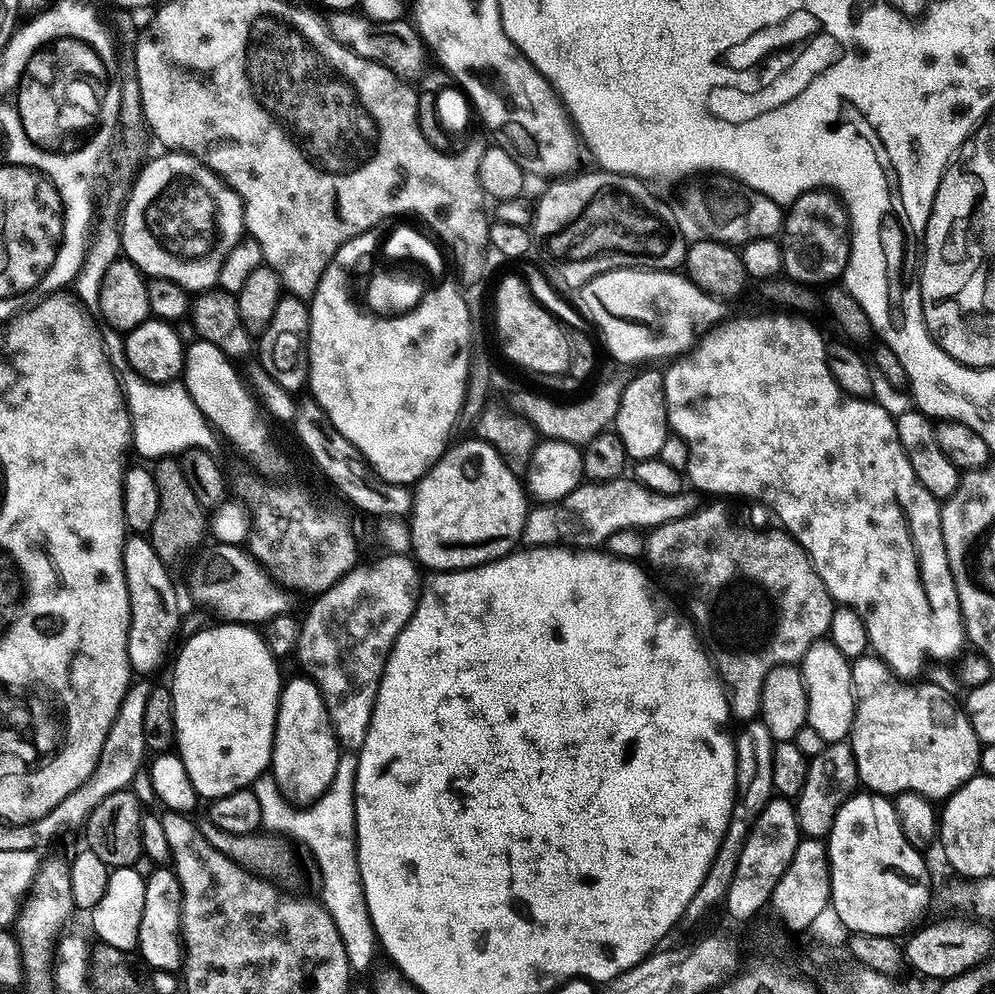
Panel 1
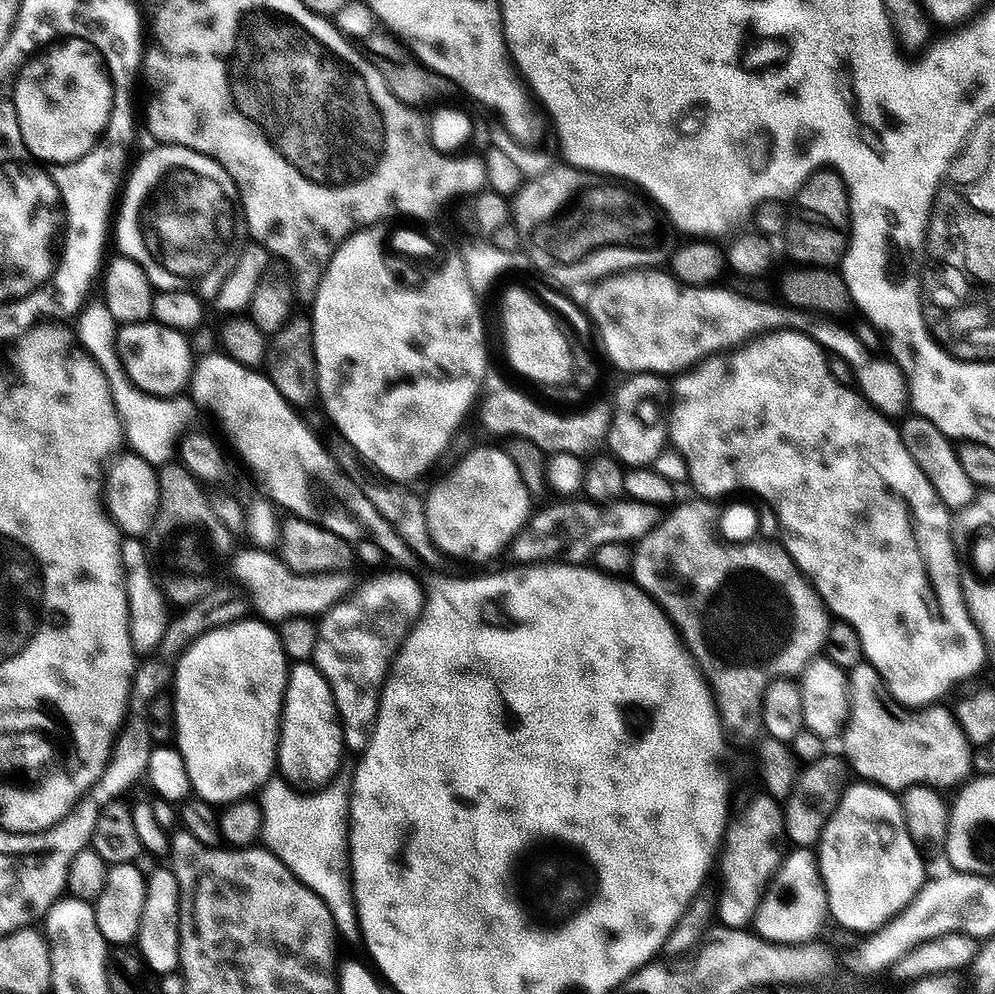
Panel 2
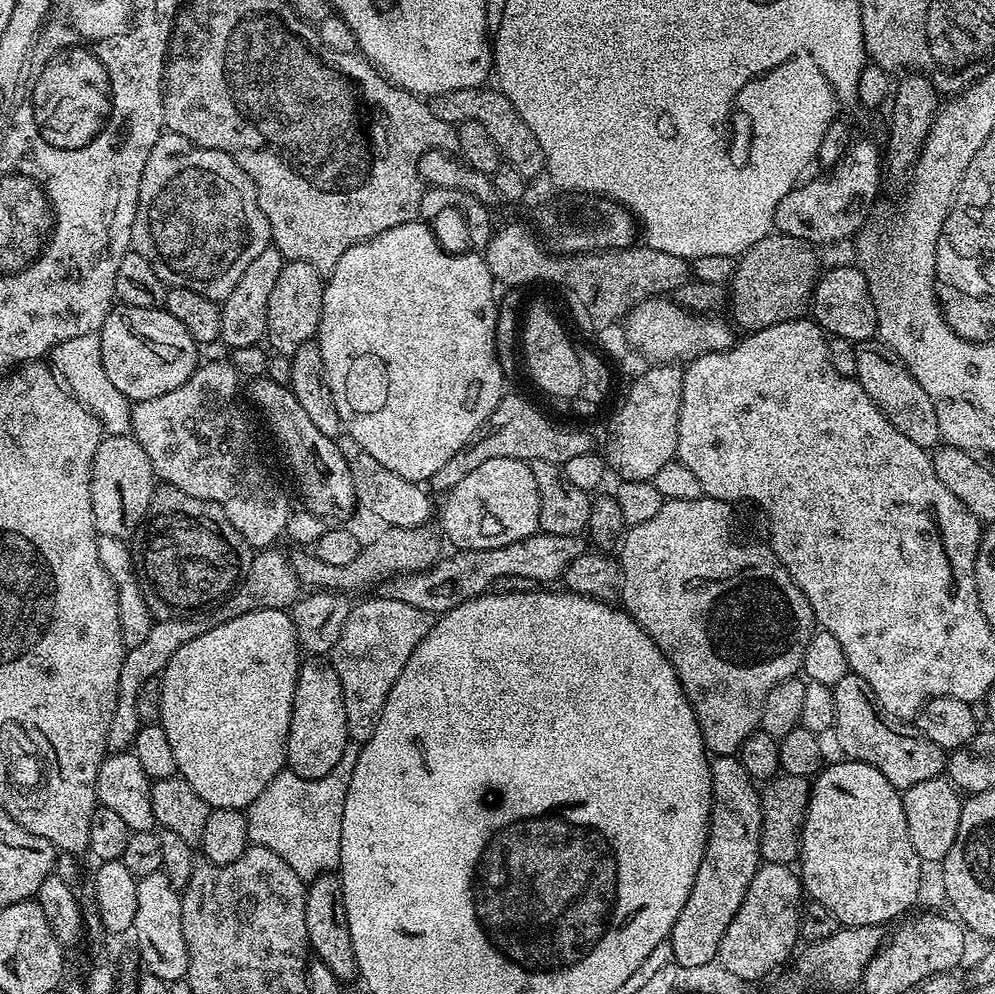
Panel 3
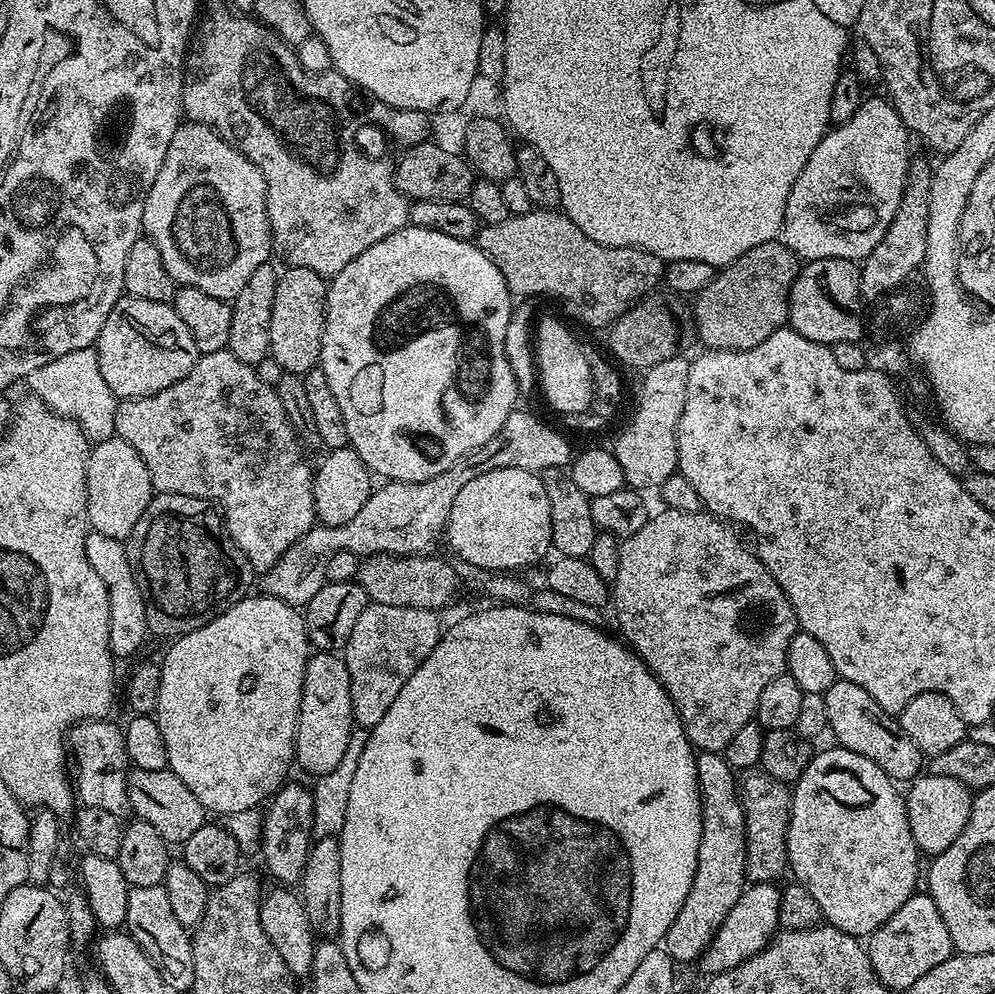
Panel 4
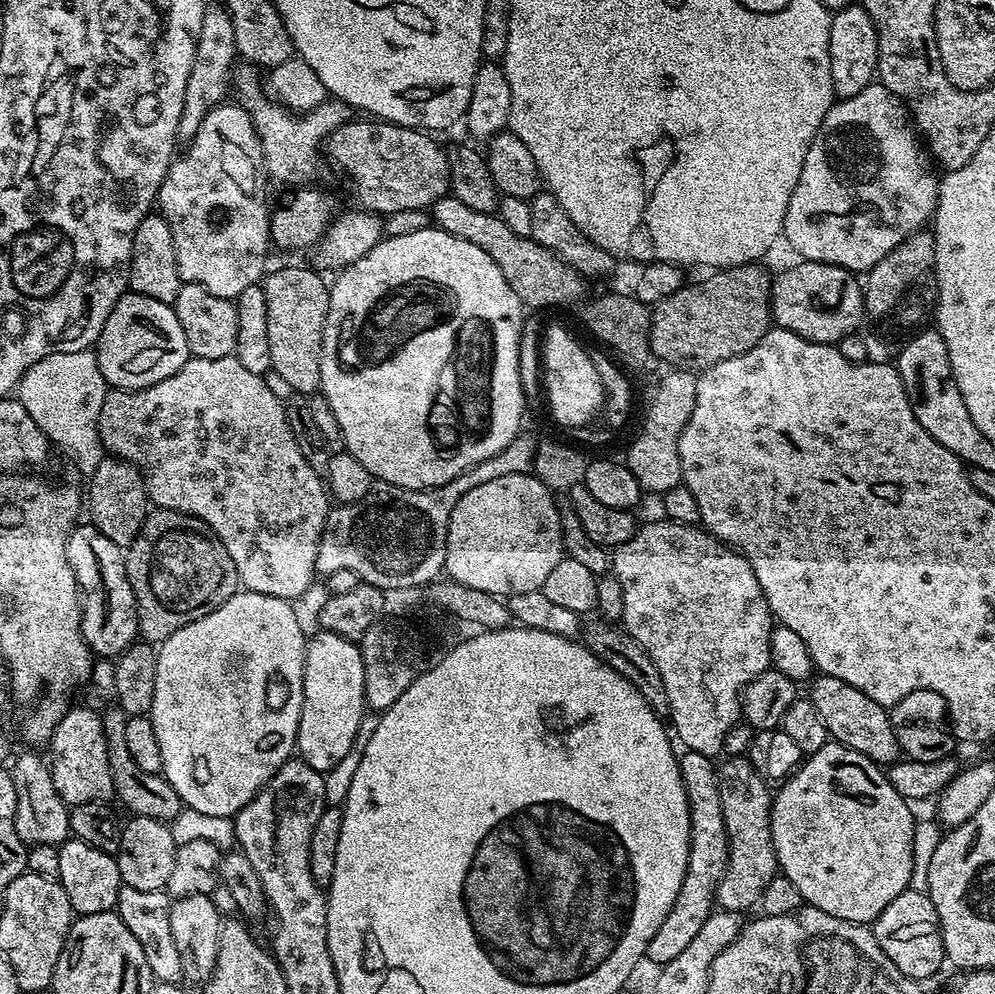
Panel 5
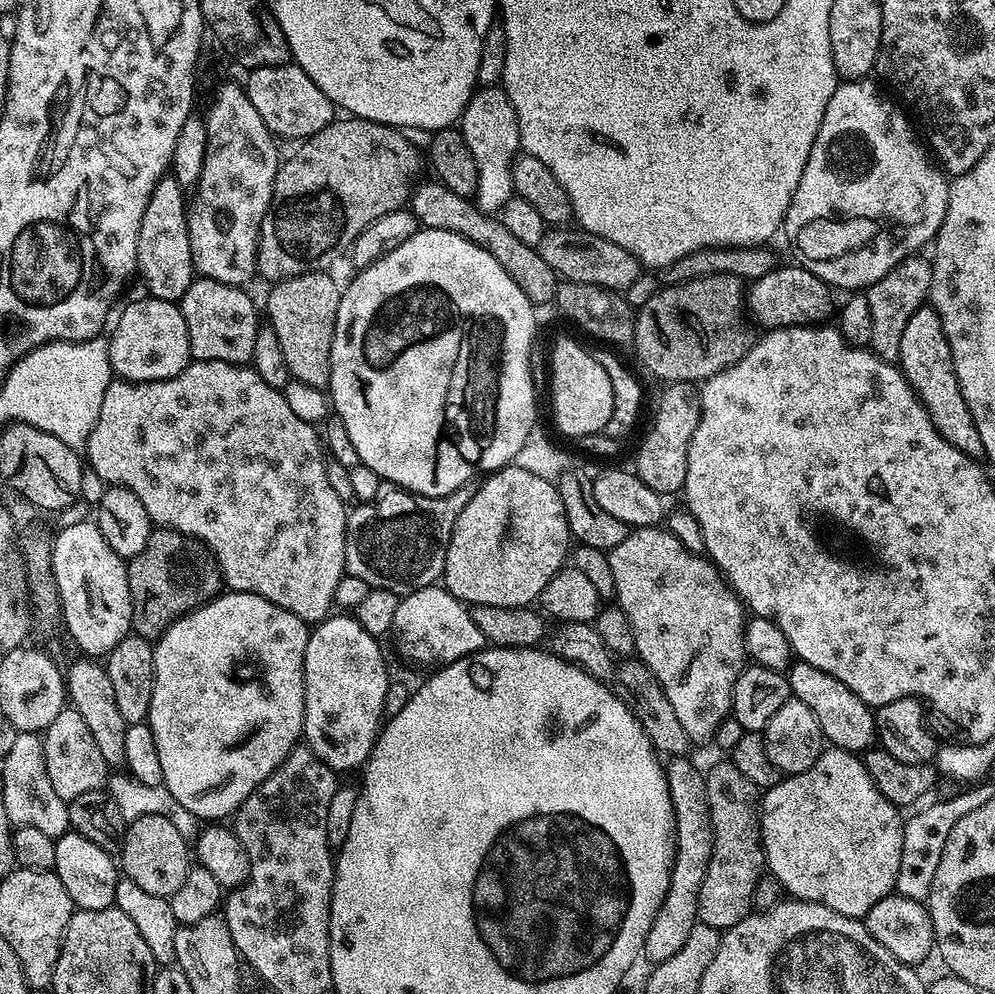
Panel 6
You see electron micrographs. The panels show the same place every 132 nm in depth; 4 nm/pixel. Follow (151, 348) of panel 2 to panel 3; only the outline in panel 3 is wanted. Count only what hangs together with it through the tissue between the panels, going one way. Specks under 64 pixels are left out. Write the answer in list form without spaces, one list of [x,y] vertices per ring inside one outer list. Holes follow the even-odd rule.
[[[117,303],[108,311],[98,335],[106,378],[132,402],[158,398],[158,394],[182,386],[198,367],[194,338],[163,308],[131,308]]]

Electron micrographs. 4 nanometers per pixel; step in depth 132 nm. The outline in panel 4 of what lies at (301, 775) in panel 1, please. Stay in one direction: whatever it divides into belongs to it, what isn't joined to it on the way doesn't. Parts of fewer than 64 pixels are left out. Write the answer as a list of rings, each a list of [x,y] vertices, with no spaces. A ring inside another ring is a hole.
[[[313,651],[308,657],[296,723],[295,763],[301,764],[312,778],[330,774],[330,770],[334,770],[334,766],[342,762],[342,754],[346,754],[353,727],[350,674],[343,659],[334,652]]]

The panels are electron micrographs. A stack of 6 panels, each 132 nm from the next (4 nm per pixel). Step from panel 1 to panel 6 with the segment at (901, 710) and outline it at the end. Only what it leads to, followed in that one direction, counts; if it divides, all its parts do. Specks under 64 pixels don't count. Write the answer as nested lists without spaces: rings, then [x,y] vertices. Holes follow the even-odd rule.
[[[801,659],[789,667],[786,675],[792,696],[798,702],[803,702],[812,711],[814,718],[818,718],[818,726],[831,747],[857,754],[873,747],[876,740],[876,717],[873,709],[862,702],[858,694],[838,682],[838,678],[828,676],[826,670],[818,670],[818,666],[810,666]]]

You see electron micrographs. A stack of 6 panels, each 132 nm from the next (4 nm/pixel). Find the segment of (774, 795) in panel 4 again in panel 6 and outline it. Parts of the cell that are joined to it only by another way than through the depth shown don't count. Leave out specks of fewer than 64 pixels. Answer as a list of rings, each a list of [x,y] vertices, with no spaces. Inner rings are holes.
[[[730,762],[707,769],[706,802],[712,823],[712,853],[698,898],[699,923],[727,930],[738,926],[753,911],[756,883],[766,868],[764,843],[760,840],[762,792]]]

